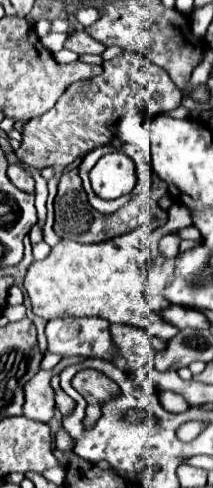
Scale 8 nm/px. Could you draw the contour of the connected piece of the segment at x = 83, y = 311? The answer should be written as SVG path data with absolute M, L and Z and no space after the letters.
M159 210L157 213L151 212L153 219L161 219L155 217L167 217L163 219L163 223L154 228L154 222L141 225L134 231L128 231L128 235L118 235L116 239L108 239L104 243L94 243L94 245L80 245L76 241L68 241L62 239L56 247L52 247L50 255L44 261L34 261L28 269L28 275L24 279L24 289L32 299L32 309L36 315L40 315L42 319L54 319L54 317L68 317L68 315L76 315L76 317L102 317L110 323L126 323L126 325L134 325L140 329L146 329L150 335L156 335L162 341L174 339L174 335L180 331L178 327L174 327L172 323L164 321L160 315L152 313L146 297L144 297L144 273L148 273L150 267L150 250L158 250L160 239L154 243L152 241L152 233L154 229L162 227L168 221L168 210Z

